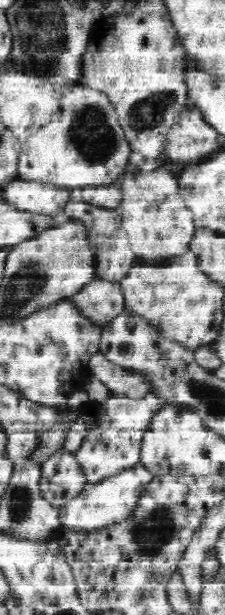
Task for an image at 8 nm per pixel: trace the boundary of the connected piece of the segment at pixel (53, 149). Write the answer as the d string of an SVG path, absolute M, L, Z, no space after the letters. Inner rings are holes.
M79 82L59 87L61 96L57 98L57 108L49 116L45 124L29 134L25 140L25 150L21 152L19 162L19 178L23 180L49 180L51 184L61 184L73 188L77 192L82 187L113 184L121 176L125 162L131 151L126 134L117 120L117 113L105 92Z

